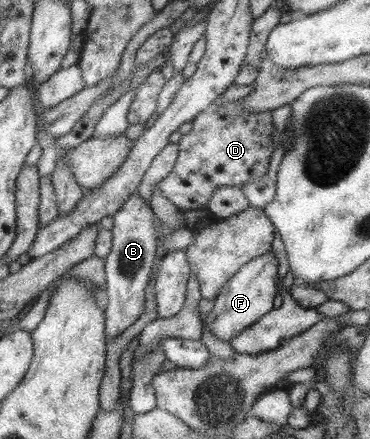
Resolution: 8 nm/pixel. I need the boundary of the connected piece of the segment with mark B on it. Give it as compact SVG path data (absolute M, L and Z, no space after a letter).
M137 192L130 195L111 217L112 247L103 259L108 300L104 310L106 341L122 333L143 312L144 288L149 280L150 267L154 263L156 239L159 234L153 222L153 211L147 202L139 198Z

